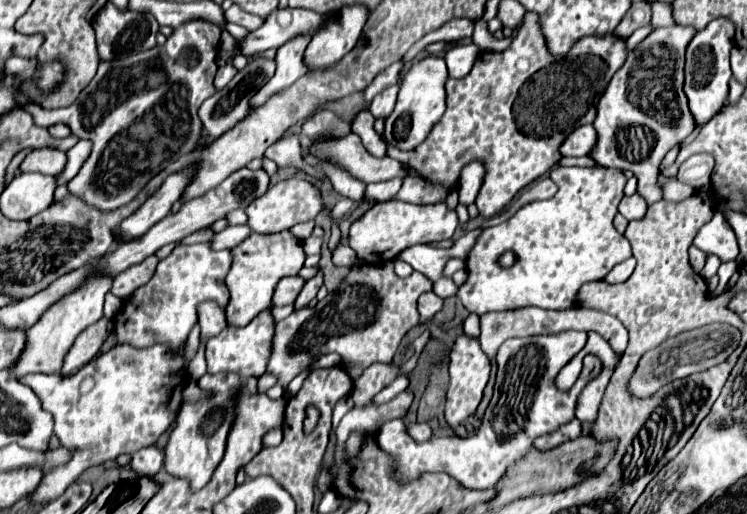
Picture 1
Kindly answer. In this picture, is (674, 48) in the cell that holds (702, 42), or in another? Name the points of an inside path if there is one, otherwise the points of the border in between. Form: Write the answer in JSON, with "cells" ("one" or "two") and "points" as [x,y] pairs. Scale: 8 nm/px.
{"cells":"two","points":[[695,125],[688,106],[688,99],[683,91],[683,83],[685,82],[685,53],[696,32]]}

